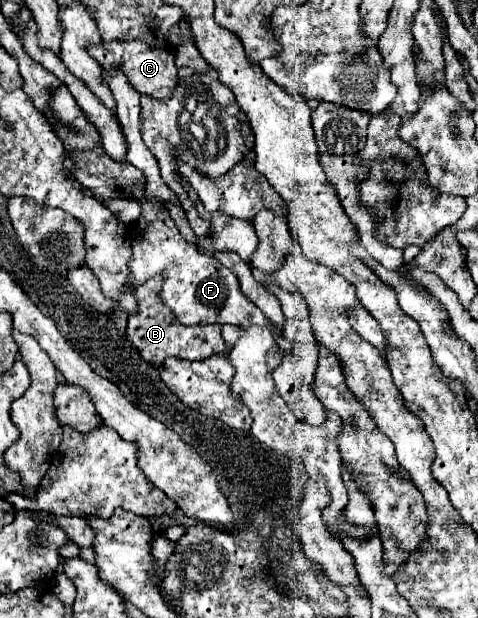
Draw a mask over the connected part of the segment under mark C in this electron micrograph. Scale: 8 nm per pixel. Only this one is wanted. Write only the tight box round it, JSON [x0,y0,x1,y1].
[88,38,178,100]

